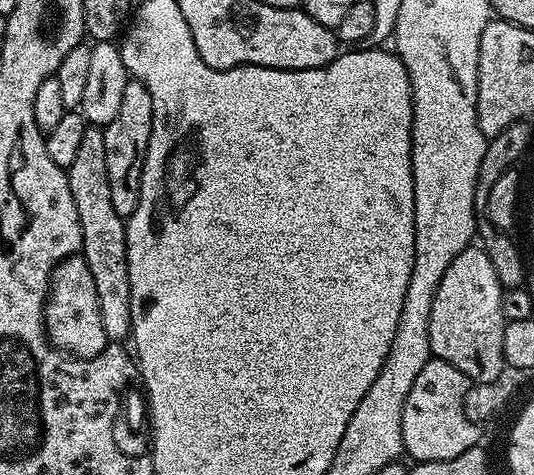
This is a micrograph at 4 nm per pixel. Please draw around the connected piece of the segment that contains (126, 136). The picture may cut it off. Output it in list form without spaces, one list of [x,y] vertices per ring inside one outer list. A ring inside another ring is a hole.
[[[130,80],[126,92],[122,95],[122,104],[118,107],[118,116],[103,127],[106,140],[106,176],[110,180],[110,201],[114,203],[114,212],[127,220],[138,208],[138,196],[142,188],[142,168],[146,160],[146,148],[150,144],[150,132],[154,120],[154,104],[150,92],[146,92],[144,83]]]

